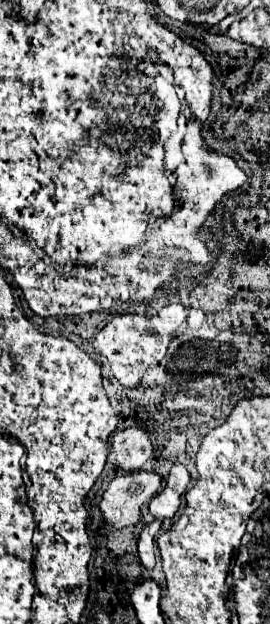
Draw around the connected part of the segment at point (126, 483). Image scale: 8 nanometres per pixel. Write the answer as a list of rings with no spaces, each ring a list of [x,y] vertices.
[[[131,472],[111,480],[99,510],[103,522],[115,528],[129,528],[141,520],[141,506],[149,502],[161,486],[161,476],[153,472]]]

